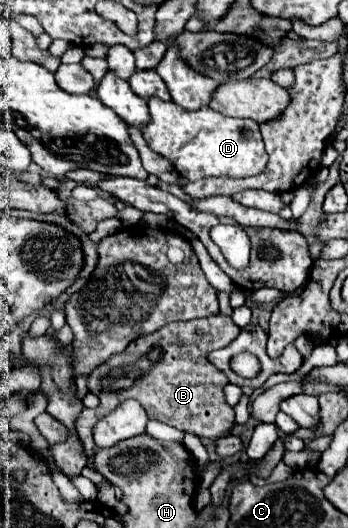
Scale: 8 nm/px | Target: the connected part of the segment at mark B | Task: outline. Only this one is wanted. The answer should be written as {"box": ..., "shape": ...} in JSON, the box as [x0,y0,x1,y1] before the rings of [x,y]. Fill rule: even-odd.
{"box":[76,313,240,459],"shape":[[[220,313],[206,319],[180,321],[176,325],[180,327],[180,333],[176,335],[176,343],[170,343],[166,351],[164,329],[158,329],[156,333],[138,337],[126,351],[112,355],[88,375],[88,391],[98,395],[100,407],[82,409],[80,417],[76,417],[76,431],[86,445],[90,459],[94,453],[92,425],[126,399],[140,401],[148,419],[162,421],[196,437],[216,437],[234,427],[234,409],[224,401],[228,379],[206,359],[206,355],[234,341],[240,329],[230,317]]]}

